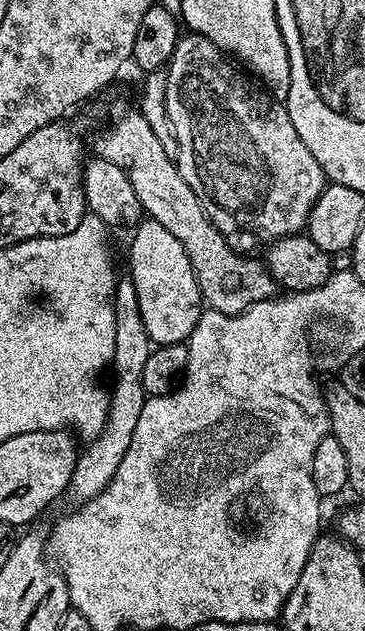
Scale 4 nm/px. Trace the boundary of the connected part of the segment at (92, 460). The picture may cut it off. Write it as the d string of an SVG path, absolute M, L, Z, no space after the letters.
M128 278L119 279L114 285L114 317L116 318L116 342L112 361L114 385L111 383L108 388L110 394L108 418L102 433L79 451L70 485L66 487L64 493L65 499L75 500L73 503L78 506L96 498L96 494L100 494L108 486L108 482L112 482L116 470L120 470L120 462L124 462L124 454L128 454L128 446L132 442L140 410L144 410L144 402L148 399L142 385L142 367L144 362L148 362L152 345L148 330L144 330L140 302L136 300L136 286Z

